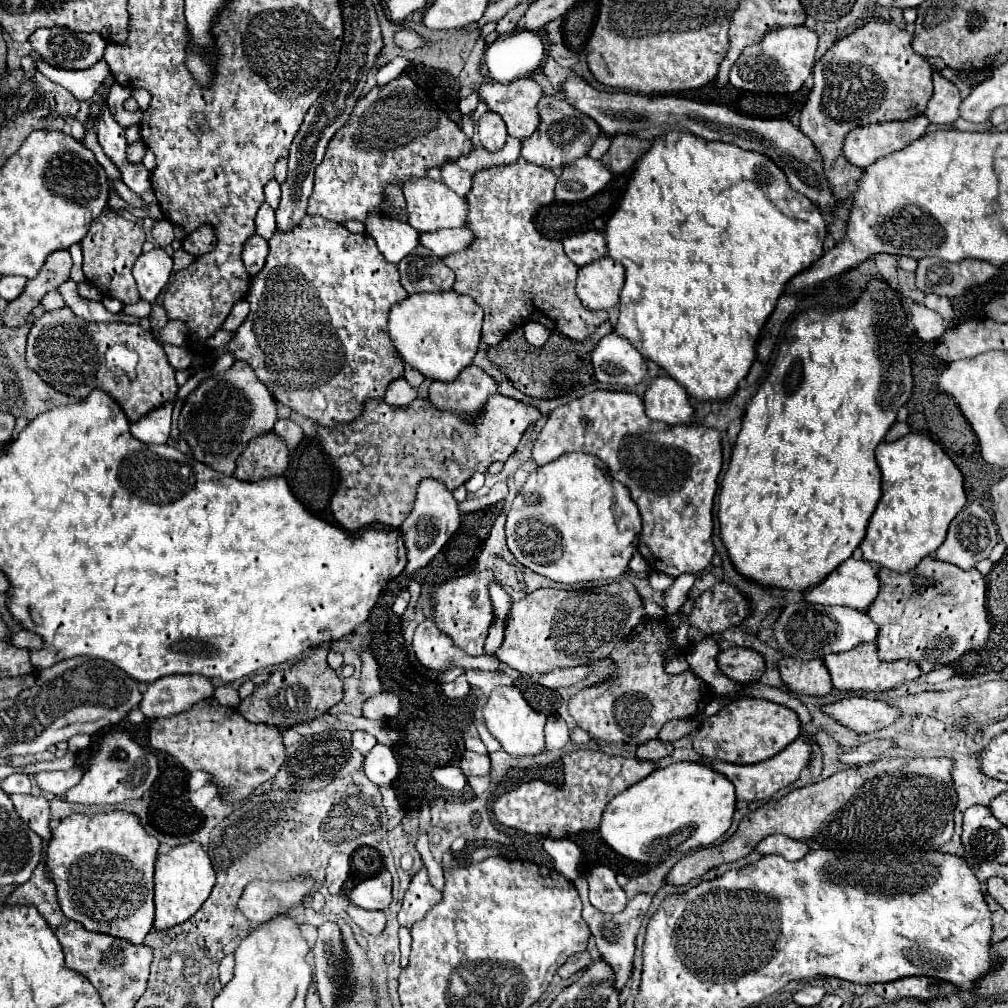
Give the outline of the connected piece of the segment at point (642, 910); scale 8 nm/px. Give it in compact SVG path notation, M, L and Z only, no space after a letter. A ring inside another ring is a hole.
M581 876L573 881L576 890L580 896L582 902L582 918L586 920L586 924L590 926L590 932L592 936L596 938L596 948L600 952L600 958L614 970L614 990L622 992L628 978L630 978L630 972L632 972L632 960L634 960L634 940L636 940L636 934L640 930L640 924L642 924L642 918L646 916L648 908L650 908L650 902L652 898L648 894L638 894L634 896L628 906L614 914L612 916L612 924L614 926L608 926L608 914L602 914L600 910L594 910L594 906L589 901L588 883L585 876Z

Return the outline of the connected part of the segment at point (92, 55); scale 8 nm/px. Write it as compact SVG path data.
M40 28L28 42L44 62L66 70L82 70L100 62L106 46L104 38L96 32L84 34L68 28Z

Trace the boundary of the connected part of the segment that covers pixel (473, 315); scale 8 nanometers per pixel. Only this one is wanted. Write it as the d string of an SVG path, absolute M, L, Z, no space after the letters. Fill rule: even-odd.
M420 292L410 294L402 302L394 304L388 314L388 332L394 348L406 362L422 372L426 378L448 382L458 376L460 370L472 364L472 358L480 344L482 308L470 296L450 292Z

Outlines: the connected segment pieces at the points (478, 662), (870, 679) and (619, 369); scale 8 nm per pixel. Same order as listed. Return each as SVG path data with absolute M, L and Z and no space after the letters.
M426 618L414 632L412 648L422 666L434 670L450 670L454 667L475 668L482 671L498 672L501 662L495 656L482 655L471 657L464 653L454 642L438 630L432 618Z
M862 644L850 652L842 652L842 654L828 654L824 658L830 676L832 676L832 684L836 690L842 692L856 692L856 690L866 690L866 692L884 692L890 690L898 684L902 684L904 680L914 680L918 678L922 672L918 670L916 662L910 660L896 660L896 662L884 662L878 658L876 654L876 644Z
M616 334L604 336L592 350L592 366L598 382L634 386L646 376L646 362L630 342L616 338Z

